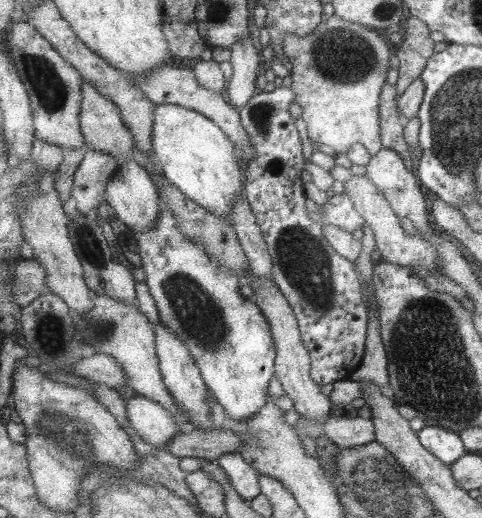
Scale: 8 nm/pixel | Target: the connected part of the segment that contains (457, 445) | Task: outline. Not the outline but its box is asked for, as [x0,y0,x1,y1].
[417,424,466,465]

